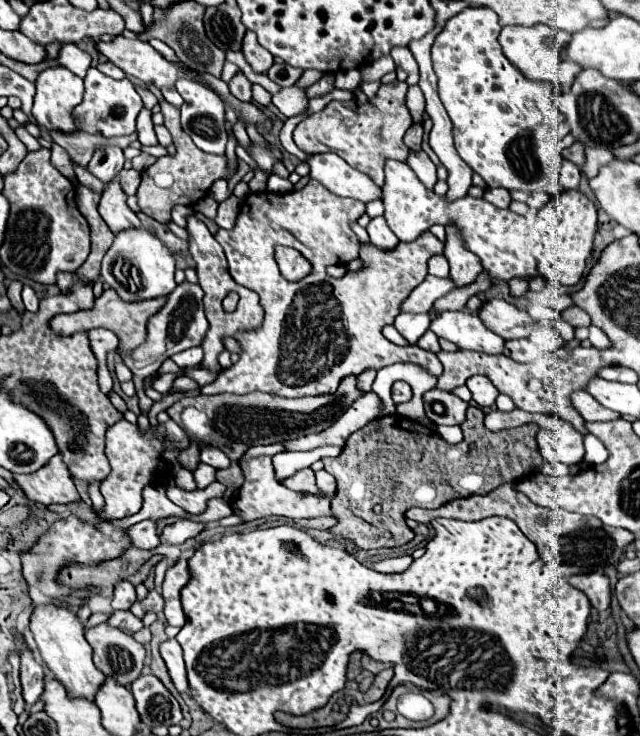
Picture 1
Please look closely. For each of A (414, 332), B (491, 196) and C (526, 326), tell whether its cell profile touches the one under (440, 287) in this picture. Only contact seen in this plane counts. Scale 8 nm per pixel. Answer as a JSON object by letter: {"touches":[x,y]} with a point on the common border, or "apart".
{"A":{"touches":[414,312]},"B":"apart","C":"apart"}

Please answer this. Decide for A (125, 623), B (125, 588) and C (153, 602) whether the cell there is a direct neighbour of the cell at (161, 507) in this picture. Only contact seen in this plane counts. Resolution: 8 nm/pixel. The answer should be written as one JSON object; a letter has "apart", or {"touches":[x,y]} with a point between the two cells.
{"A":"apart","B":"apart","C":"apart"}

